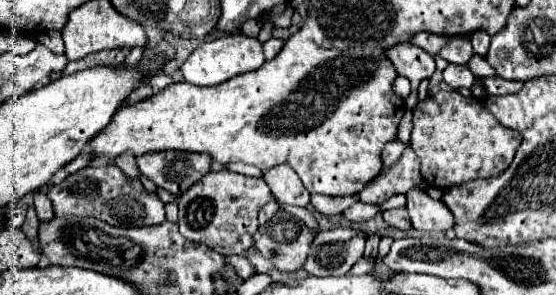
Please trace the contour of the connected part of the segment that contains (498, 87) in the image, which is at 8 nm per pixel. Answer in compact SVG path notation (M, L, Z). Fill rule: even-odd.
M490 76L490 78L484 78L484 88L486 92L490 92L492 96L504 96L504 94L514 94L518 92L524 82L518 82L518 80L504 80L500 76Z

